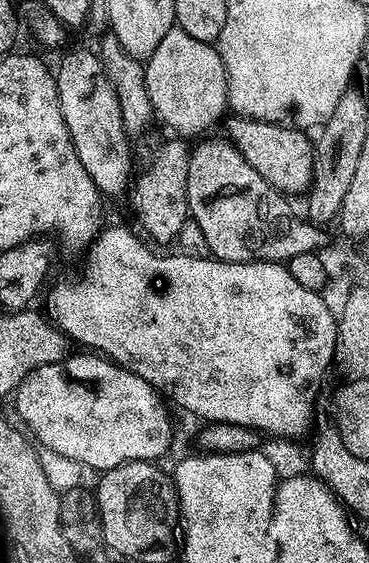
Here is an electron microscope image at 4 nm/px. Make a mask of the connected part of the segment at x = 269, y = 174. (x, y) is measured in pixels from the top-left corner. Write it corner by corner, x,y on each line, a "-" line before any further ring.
237,114
231,115
225,124
227,132
225,135
230,143
236,150
240,150
248,166
252,166
252,170
256,170
260,178
267,180
273,188
283,194
291,194
290,192
302,194
309,189
314,165
314,149
311,137
306,137
309,135
303,129
285,128
282,124
249,120
246,116

